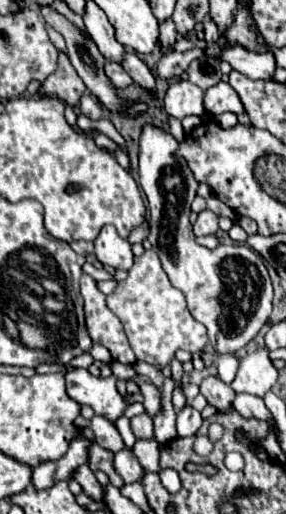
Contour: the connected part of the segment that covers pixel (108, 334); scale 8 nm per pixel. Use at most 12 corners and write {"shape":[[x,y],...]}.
{"shape":[[81,275],[85,319],[93,343],[113,361],[133,365],[135,355],[121,321],[107,309],[95,279]]}

